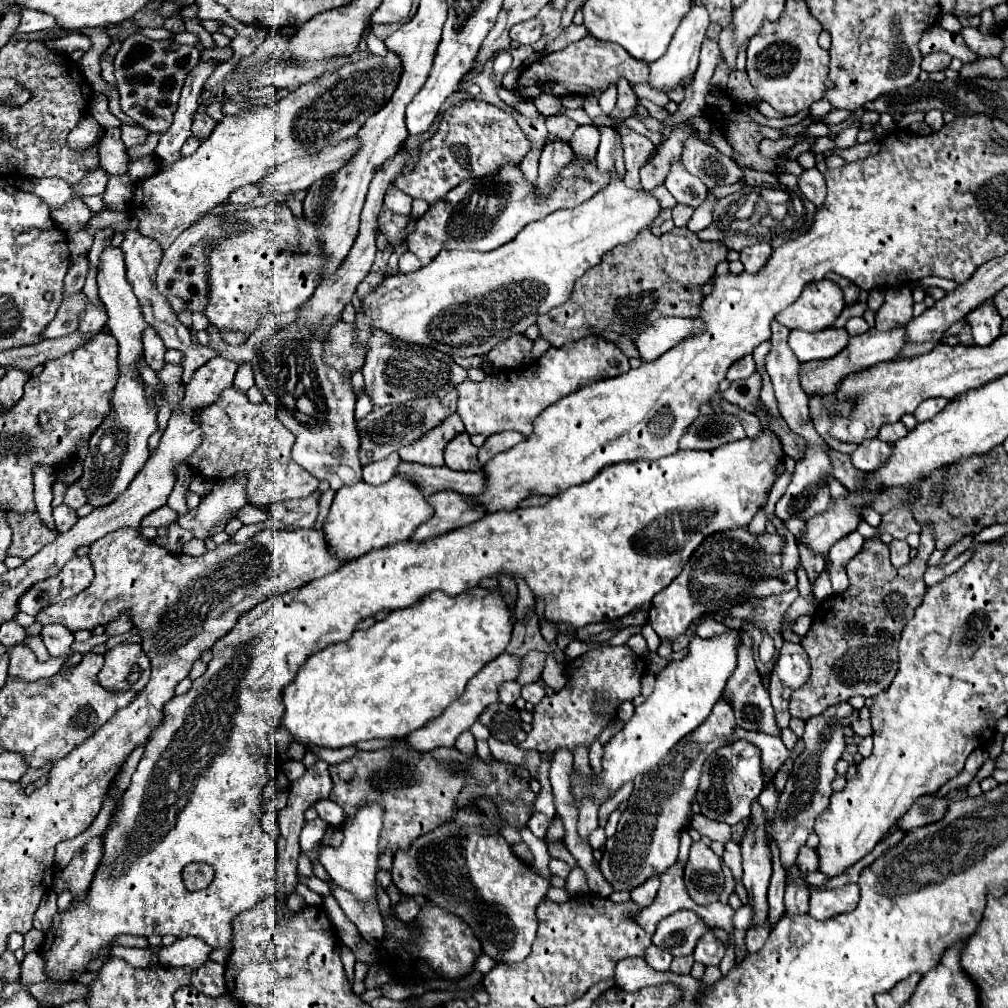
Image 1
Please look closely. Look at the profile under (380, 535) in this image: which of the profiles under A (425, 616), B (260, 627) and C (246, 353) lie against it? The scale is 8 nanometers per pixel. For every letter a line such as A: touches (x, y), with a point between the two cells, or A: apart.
A: apart
B: touches (376, 549)
C: touches (348, 484)

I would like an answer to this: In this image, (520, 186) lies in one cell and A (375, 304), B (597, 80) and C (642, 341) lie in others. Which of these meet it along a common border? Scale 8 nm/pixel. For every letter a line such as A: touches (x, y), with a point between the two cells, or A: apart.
A: touches (522, 229)
B: apart
C: apart

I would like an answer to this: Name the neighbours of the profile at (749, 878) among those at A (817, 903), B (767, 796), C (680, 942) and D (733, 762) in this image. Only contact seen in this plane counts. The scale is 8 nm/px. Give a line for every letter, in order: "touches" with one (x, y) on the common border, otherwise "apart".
A: apart
B: touches (763, 809)
C: apart
D: touches (750, 809)

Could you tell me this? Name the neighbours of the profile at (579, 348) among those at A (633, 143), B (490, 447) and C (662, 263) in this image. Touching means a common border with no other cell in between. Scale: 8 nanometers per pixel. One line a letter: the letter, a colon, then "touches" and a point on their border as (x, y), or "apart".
A: apart
B: touches (508, 430)
C: touches (575, 340)

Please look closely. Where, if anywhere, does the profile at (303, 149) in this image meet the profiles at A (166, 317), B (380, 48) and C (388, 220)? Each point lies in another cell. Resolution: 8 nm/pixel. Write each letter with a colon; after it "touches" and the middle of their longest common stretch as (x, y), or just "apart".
A: touches (151, 237)
B: touches (379, 54)
C: apart

